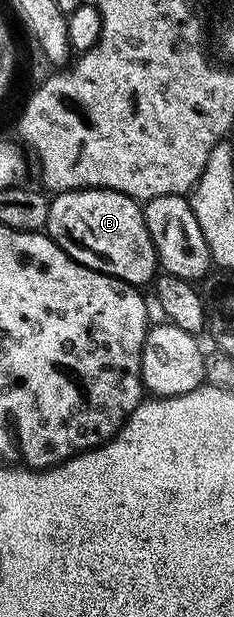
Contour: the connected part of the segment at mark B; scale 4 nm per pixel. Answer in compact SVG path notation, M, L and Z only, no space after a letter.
M64 190L50 198L50 211L45 233L72 260L84 264L101 274L119 278L130 286L139 288L153 283L159 273L158 257L148 232L143 207L137 201L115 190Z

